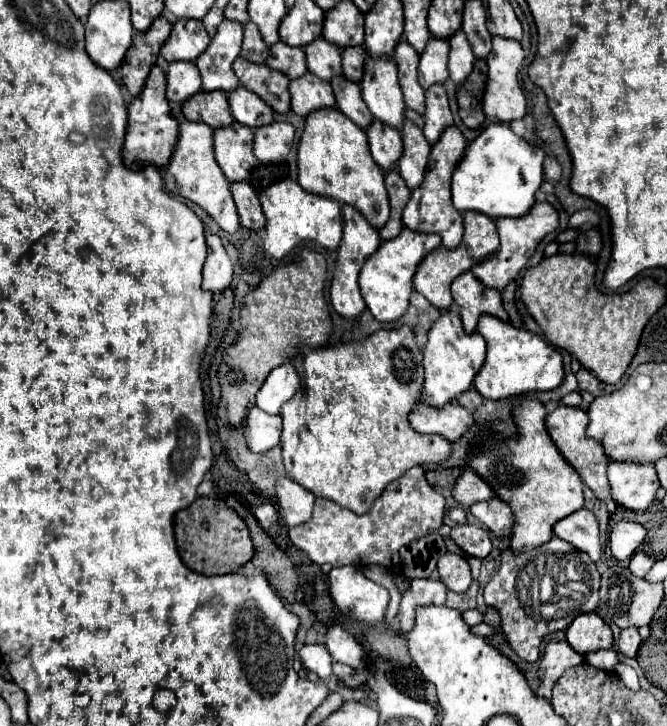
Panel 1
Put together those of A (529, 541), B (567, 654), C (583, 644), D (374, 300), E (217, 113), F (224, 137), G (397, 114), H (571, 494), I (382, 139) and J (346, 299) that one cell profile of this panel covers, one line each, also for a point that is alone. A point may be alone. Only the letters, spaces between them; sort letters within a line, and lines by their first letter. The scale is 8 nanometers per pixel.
A H
B
C
D
E
F
G
I
J

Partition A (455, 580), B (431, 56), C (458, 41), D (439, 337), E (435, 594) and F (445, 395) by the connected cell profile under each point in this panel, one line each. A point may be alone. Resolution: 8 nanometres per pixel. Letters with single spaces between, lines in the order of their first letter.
A
B
C
D F
E

